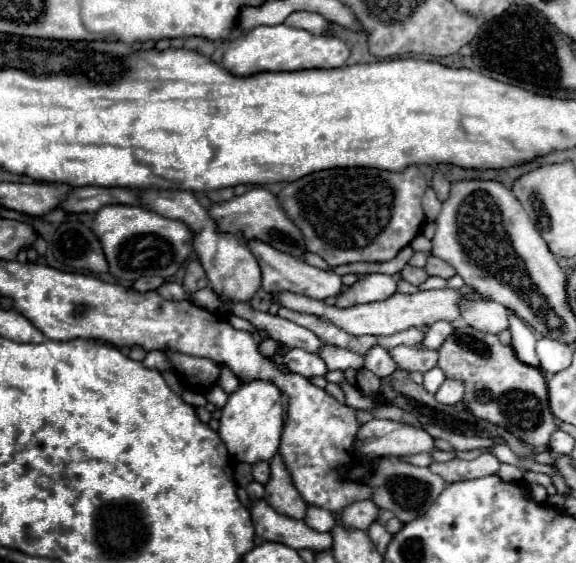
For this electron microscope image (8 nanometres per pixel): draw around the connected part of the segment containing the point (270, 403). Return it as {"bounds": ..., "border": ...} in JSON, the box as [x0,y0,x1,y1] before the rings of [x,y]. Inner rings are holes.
{"bounds":[218,380,284,464],"border":[[[250,380],[242,382],[238,390],[228,396],[226,406],[222,408],[218,434],[234,460],[254,464],[258,460],[270,460],[278,452],[284,428],[280,394],[278,386],[268,380]]]}

